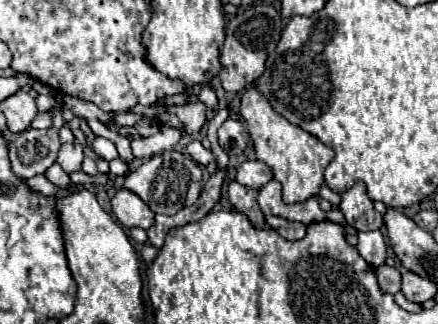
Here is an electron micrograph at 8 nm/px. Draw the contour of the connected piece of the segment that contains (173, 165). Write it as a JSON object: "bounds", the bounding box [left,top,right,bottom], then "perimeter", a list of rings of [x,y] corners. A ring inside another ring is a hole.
{"bounds":[124,147,202,215],"perimeter":[[[178,147],[164,151],[160,157],[162,157],[160,169],[158,169],[158,155],[154,155],[154,159],[148,159],[134,173],[130,173],[126,177],[124,187],[134,191],[154,213],[174,215],[182,207],[196,203],[196,199],[202,191],[202,171],[200,171],[198,163],[194,163],[194,159],[190,159],[190,155],[186,155]]]}

